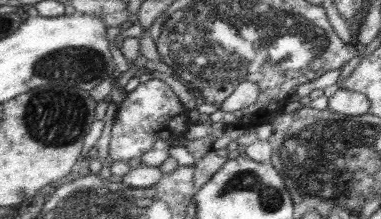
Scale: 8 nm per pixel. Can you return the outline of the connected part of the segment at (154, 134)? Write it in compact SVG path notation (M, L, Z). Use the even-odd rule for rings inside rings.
M146 76L133 92L127 94L121 107L117 108L109 157L115 162L129 162L135 157L143 157L159 139L172 145L176 139L184 137L187 122L189 120L185 116L185 110L181 108L177 94L163 80Z

